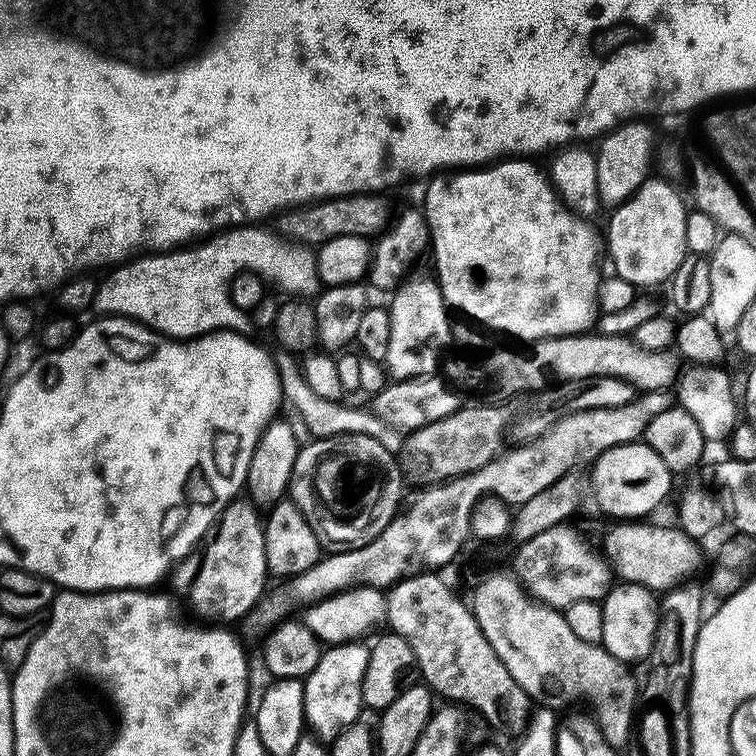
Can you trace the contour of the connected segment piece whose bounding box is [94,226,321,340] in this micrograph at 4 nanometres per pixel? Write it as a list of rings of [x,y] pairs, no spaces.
[[[237,226],[221,231],[219,234],[213,235],[211,238],[205,239],[203,242],[197,243],[195,246],[185,247],[183,250],[173,250],[170,252],[162,252],[159,254],[140,254],[135,258],[129,259],[127,262],[113,267],[107,273],[108,276],[103,281],[99,281],[96,295],[94,297],[94,308],[97,308],[97,313],[107,314],[109,316],[126,316],[130,320],[137,320],[140,324],[144,324],[147,328],[153,328],[154,331],[162,336],[175,338],[178,340],[190,340],[197,336],[206,336],[209,332],[229,332],[243,333],[246,328],[246,313],[238,310],[238,306],[234,306],[234,302],[228,293],[228,283],[233,280],[239,272],[252,272],[255,276],[259,276],[261,280],[272,284],[276,288],[281,288],[282,291],[288,292],[284,294],[304,294],[300,292],[315,293],[321,287],[320,275],[316,269],[316,252],[307,244],[299,243],[291,238],[285,238],[283,235],[275,236],[272,232],[267,232],[264,226]]]

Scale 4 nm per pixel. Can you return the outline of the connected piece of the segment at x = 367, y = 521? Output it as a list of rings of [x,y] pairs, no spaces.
[[[334,435],[328,439],[313,439],[304,444],[296,455],[290,498],[310,522],[316,535],[338,546],[369,544],[401,511],[400,484],[402,473],[397,457],[374,437],[363,435]]]

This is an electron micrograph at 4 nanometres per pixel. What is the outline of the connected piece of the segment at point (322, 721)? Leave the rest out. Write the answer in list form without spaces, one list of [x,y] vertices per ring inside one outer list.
[[[364,642],[351,644],[334,644],[327,650],[321,651],[318,666],[303,681],[304,683],[304,718],[307,727],[313,728],[321,741],[331,742],[336,735],[354,718],[358,718],[363,705],[362,678],[368,661],[369,645]]]

